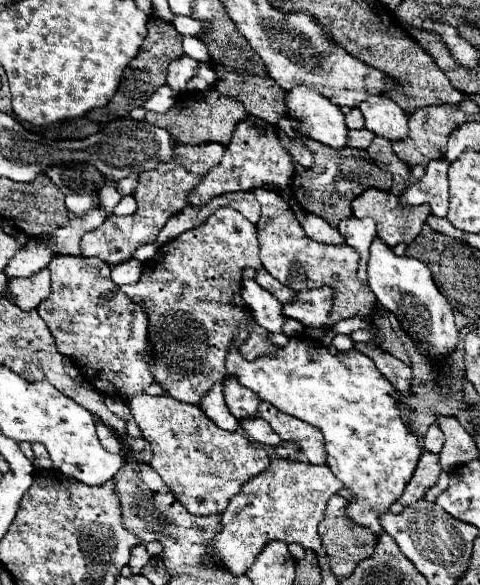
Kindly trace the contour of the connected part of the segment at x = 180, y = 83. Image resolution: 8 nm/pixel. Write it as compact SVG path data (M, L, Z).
M182 55L178 57L176 61L170 63L168 67L168 75L166 75L166 85L180 93L180 91L186 91L186 83L192 79L192 75L198 71L199 62Z

